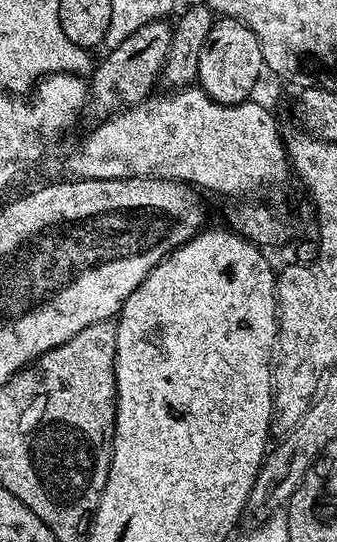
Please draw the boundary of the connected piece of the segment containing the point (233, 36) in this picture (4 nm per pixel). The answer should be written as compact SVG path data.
M219 18L208 33L208 41L204 41L204 49L200 49L197 86L214 102L236 105L254 95L254 86L261 75L264 75L264 64L256 33L239 19Z

